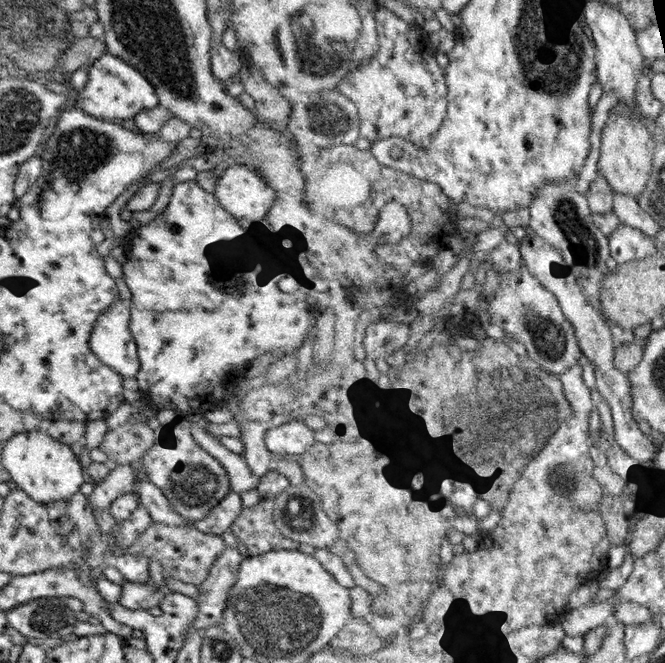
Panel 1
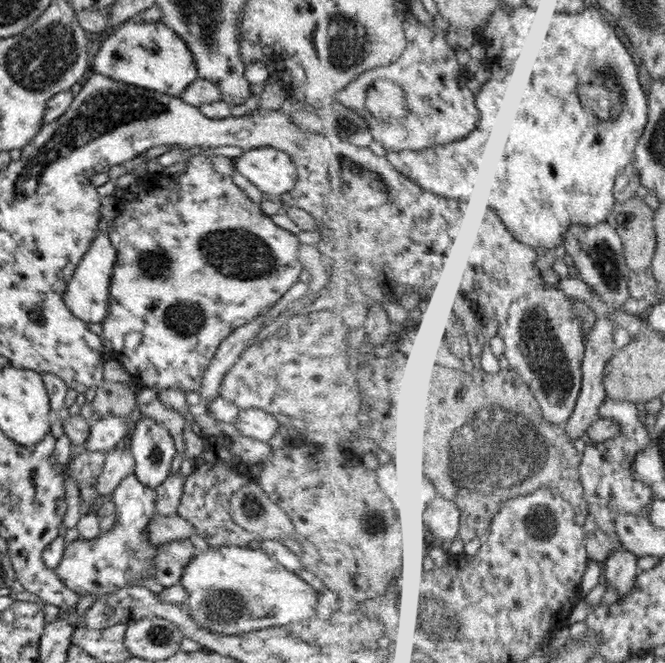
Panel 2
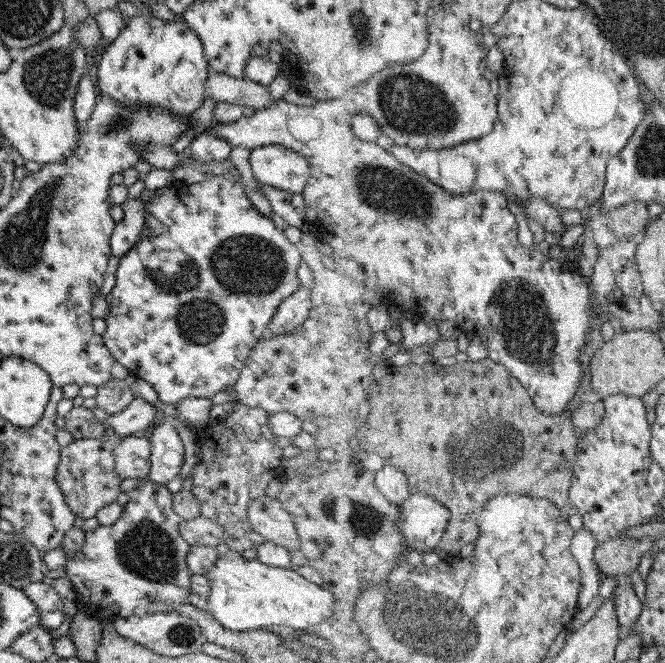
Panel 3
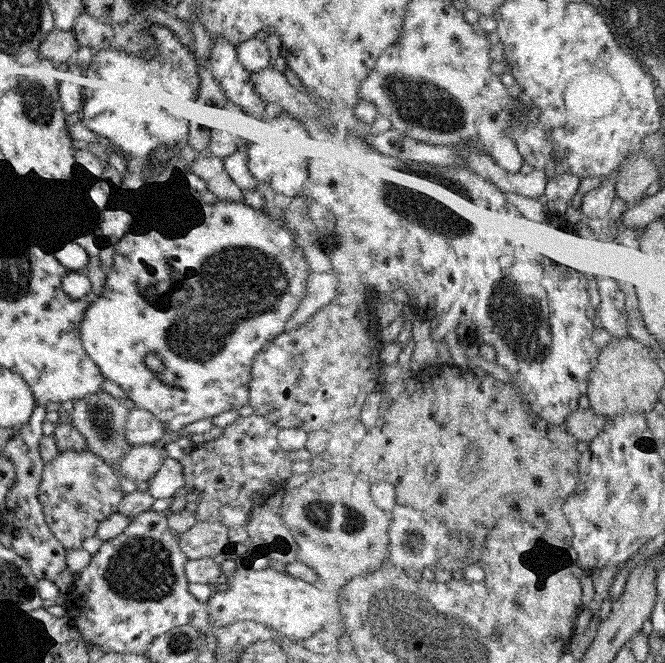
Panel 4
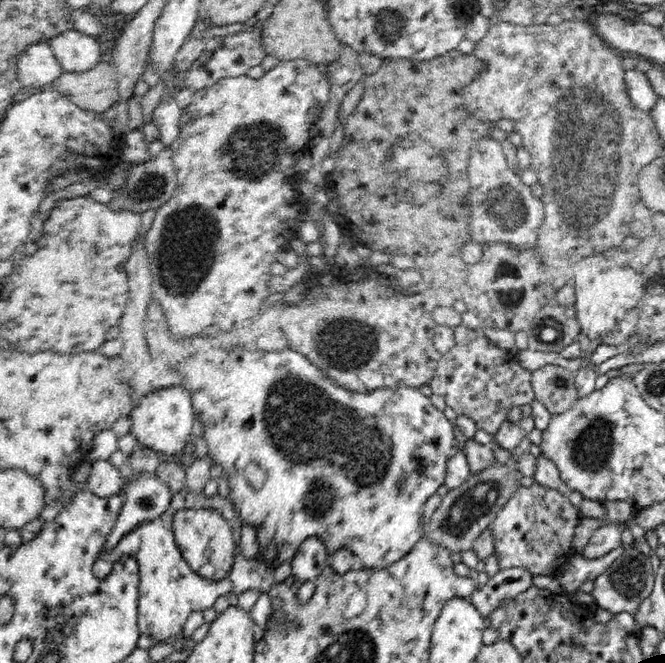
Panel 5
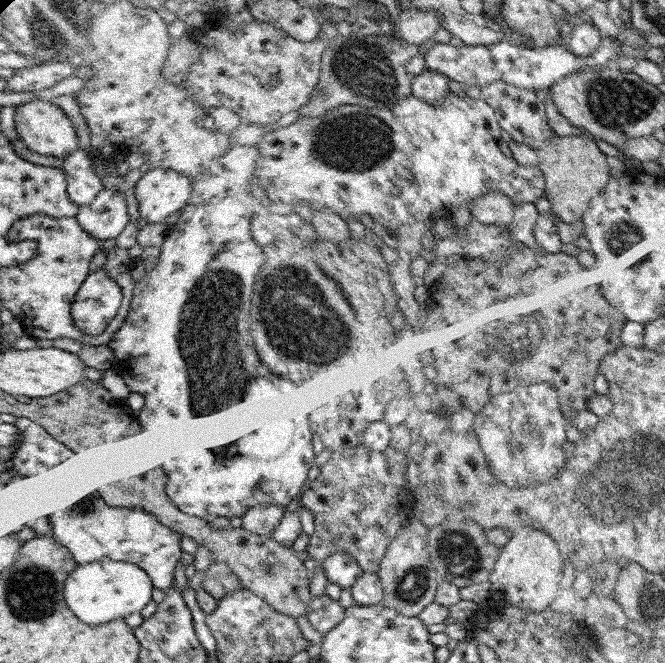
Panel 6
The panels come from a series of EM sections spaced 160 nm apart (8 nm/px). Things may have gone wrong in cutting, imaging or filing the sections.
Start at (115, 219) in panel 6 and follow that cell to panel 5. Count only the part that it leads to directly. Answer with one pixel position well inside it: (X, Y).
(145, 497)

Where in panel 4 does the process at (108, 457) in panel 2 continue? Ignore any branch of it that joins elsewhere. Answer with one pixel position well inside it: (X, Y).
(142, 462)

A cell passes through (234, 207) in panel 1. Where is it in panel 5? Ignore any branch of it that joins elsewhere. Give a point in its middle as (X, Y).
(162, 420)

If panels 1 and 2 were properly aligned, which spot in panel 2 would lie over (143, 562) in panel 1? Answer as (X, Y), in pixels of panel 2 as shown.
(90, 531)

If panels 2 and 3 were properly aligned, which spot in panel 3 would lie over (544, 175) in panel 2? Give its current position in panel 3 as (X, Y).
(533, 173)

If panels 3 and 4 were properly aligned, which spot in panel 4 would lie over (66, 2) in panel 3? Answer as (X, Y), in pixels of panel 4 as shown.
(53, 8)

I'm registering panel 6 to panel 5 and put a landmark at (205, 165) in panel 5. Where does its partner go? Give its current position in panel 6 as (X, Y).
(418, 130)

